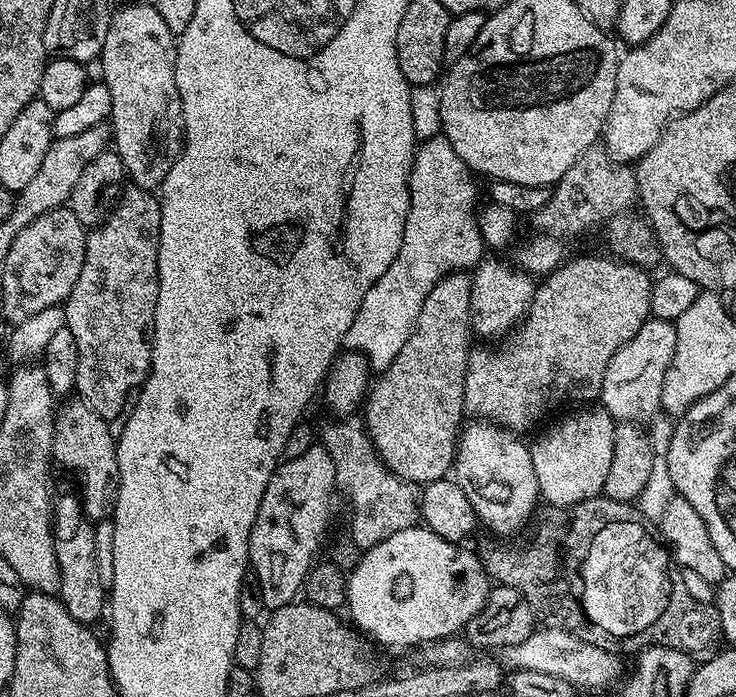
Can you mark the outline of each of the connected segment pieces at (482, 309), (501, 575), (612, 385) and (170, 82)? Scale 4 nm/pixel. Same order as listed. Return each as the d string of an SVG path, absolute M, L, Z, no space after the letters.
M481 259L471 273L470 318L472 330L484 342L496 342L507 337L523 321L532 296L536 292L537 281L519 267L504 260Z
M599 494L589 500L578 502L576 505L570 505L566 509L552 504L541 507L534 516L536 541L533 544L524 544L520 549L516 549L508 545L511 543L500 542L493 552L481 551L479 553L480 561L483 562L489 577L497 585L521 592L526 598L530 610L543 627L566 630L566 634L574 634L574 610L578 608L578 612L588 614L588 608L584 608L584 604L578 598L582 598L586 592L586 564L588 564L588 558L590 558L594 542L596 542L594 538L602 532L602 530L598 530L598 508L618 508L620 505L621 503L617 500Z
M649 317L637 334L610 358L603 374L599 399L601 407L605 408L615 421L646 424L646 421L659 414L662 382L665 381L666 370L673 361L678 336L679 329L673 321Z
M109 36L102 46L98 65L104 71L102 82L110 90L112 115L110 140L114 150L122 158L127 179L140 188L159 189L160 183L170 174L170 166L180 157L184 146L184 111L176 89L174 66L176 65L175 36Z

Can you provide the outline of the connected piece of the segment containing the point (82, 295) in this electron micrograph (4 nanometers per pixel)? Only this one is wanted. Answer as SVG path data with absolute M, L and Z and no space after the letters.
M121 199L116 207L111 209L107 219L88 232L82 274L78 274L78 282L62 308L63 323L70 330L70 334L74 334L78 350L75 391L79 399L90 406L90 410L94 410L109 422L115 421L115 416L129 407L130 397L143 385L148 373L152 371L152 327L154 306L158 306L158 246L161 222L159 199Z

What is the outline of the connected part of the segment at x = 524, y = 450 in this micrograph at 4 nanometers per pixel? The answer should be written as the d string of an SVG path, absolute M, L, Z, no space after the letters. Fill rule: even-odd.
M480 420L477 424L465 423L456 442L454 481L470 500L479 523L483 527L485 524L490 531L497 532L500 538L512 538L508 536L522 531L524 523L533 519L541 499L538 478L535 477L534 464L531 462L531 447L527 443L524 445L515 435L519 436L511 427L499 428L496 424Z

